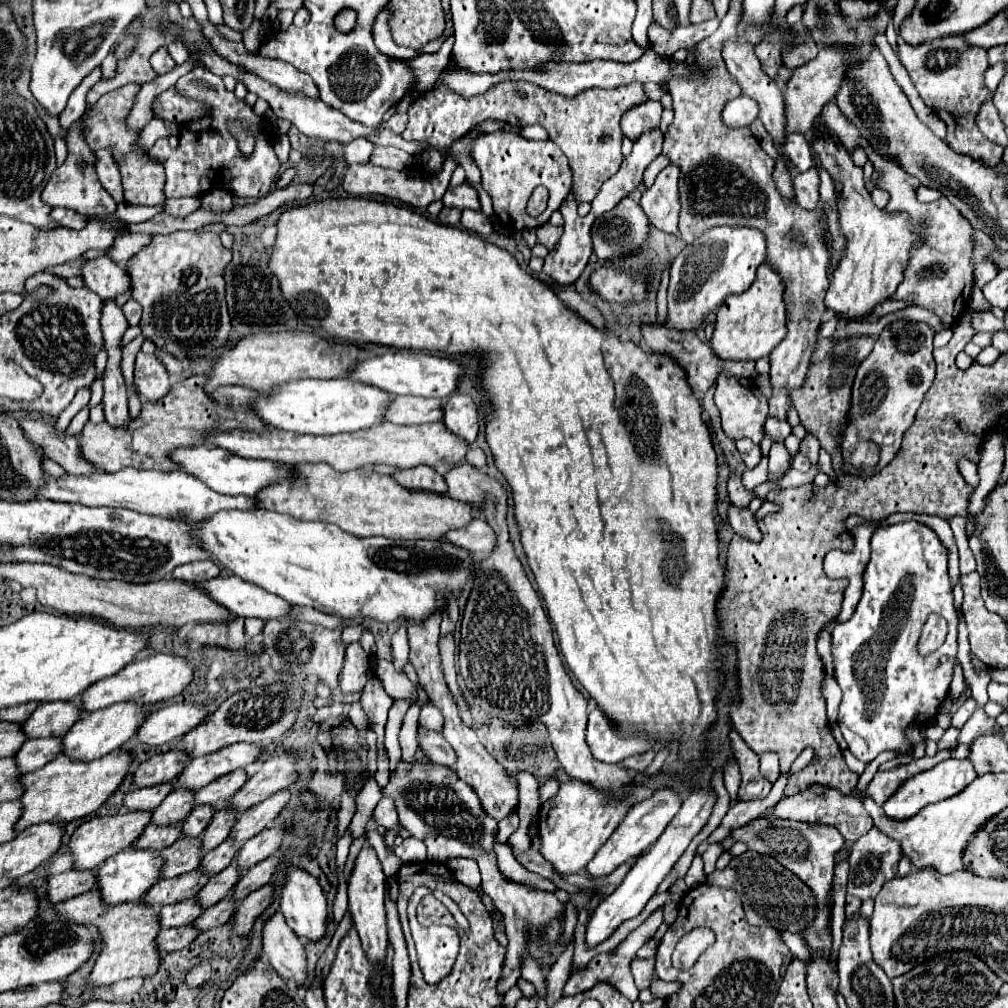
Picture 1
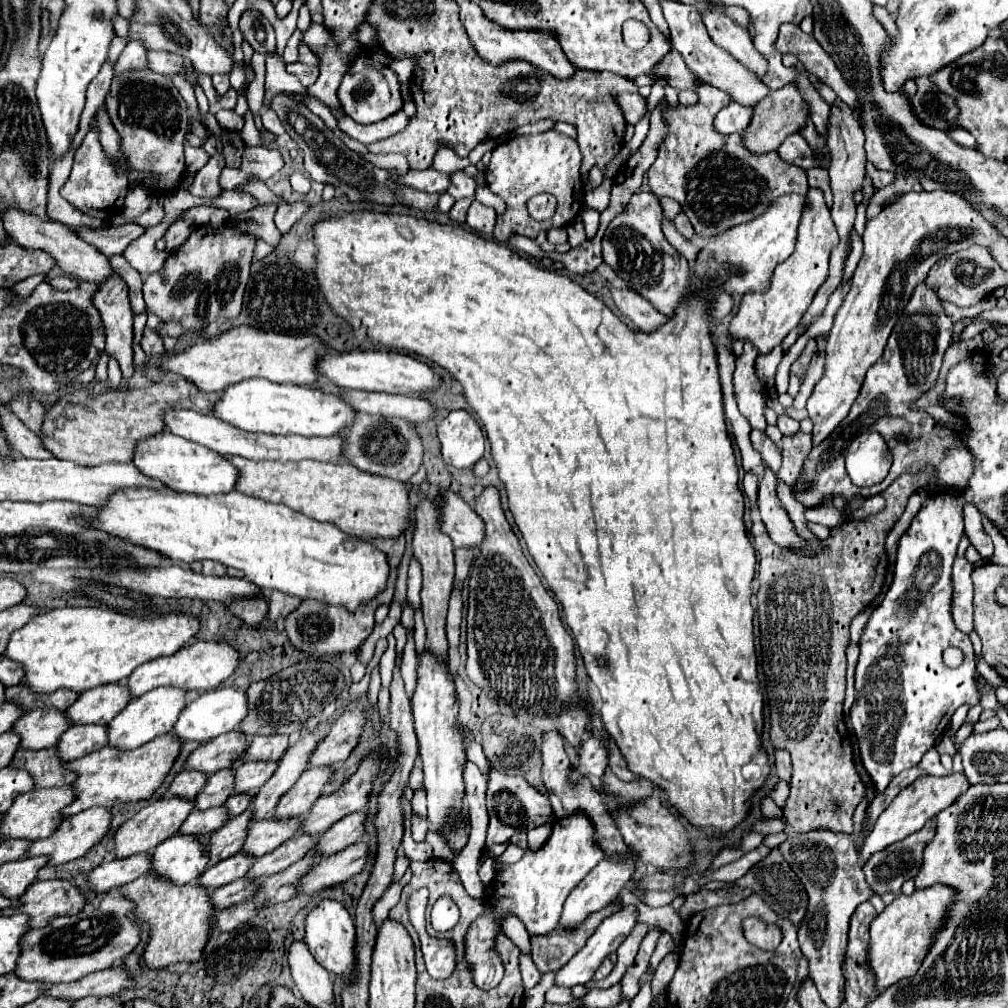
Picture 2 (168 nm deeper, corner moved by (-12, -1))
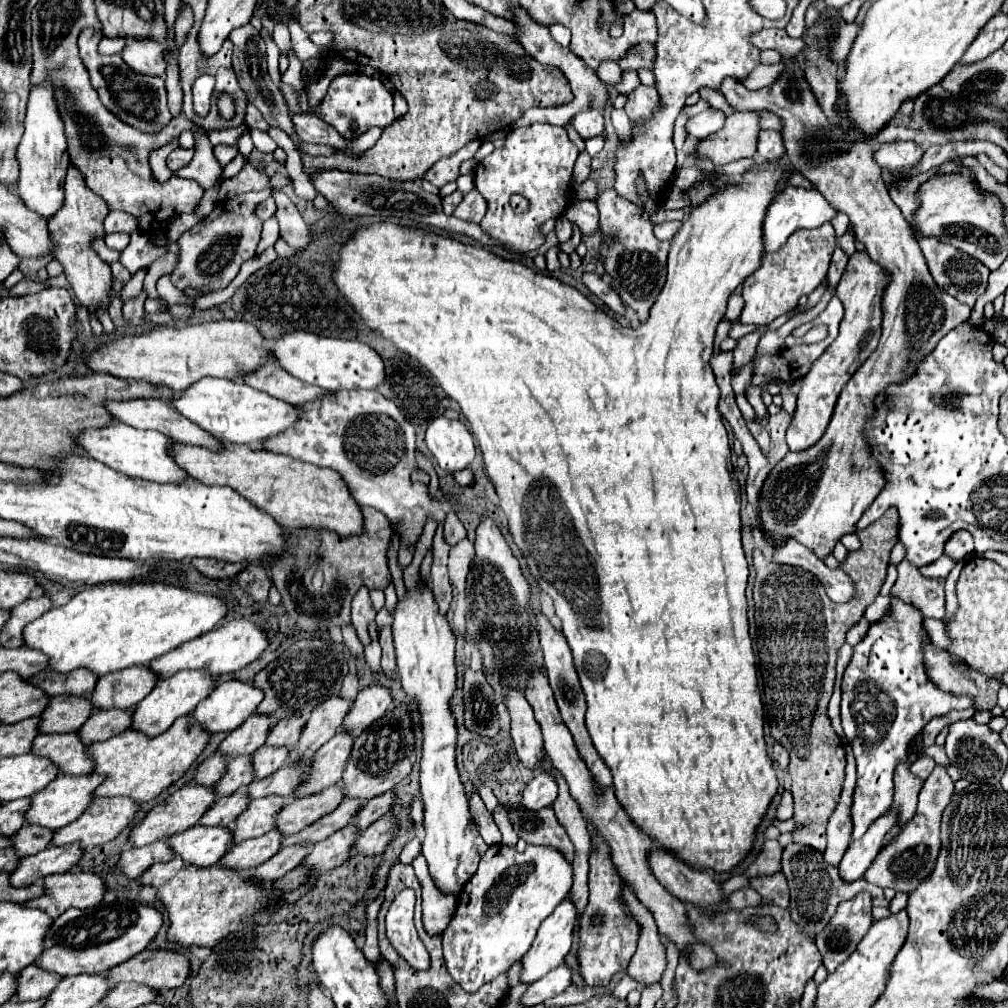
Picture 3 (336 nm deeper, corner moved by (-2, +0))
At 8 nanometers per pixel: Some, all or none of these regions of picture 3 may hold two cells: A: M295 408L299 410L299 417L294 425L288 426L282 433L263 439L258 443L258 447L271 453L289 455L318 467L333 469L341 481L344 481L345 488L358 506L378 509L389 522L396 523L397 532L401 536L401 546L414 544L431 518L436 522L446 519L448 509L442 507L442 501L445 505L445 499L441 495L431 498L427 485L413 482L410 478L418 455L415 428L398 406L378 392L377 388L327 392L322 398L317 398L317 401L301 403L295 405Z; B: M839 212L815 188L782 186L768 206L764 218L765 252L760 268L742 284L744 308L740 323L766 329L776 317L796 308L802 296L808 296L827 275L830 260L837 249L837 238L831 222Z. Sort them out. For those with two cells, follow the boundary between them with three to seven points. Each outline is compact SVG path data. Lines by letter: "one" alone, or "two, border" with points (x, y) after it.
A: one
B: two, border (830, 222), (816, 228), (797, 229), (778, 248), (766, 253)

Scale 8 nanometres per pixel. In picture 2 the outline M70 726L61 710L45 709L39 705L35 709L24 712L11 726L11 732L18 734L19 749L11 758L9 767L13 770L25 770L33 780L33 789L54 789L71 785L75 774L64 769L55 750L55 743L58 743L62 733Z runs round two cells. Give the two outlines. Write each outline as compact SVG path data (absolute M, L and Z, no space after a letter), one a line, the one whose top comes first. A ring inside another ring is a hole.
M39 705L15 720L11 732L18 734L19 749L42 750L55 747L62 733L70 726L64 712Z
M45 748L42 750L18 749L10 761L13 770L25 770L33 780L33 789L54 789L74 782L75 774L65 770L59 762L57 750Z

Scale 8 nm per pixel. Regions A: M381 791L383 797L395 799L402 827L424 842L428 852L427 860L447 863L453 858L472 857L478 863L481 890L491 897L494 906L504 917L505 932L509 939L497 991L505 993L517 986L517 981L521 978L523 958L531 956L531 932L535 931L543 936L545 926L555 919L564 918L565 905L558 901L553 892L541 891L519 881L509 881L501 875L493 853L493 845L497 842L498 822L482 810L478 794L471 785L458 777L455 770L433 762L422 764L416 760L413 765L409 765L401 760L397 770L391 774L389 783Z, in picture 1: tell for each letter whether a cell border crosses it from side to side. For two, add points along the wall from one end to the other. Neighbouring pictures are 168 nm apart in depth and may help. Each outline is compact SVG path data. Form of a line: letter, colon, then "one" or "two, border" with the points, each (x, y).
A: one

